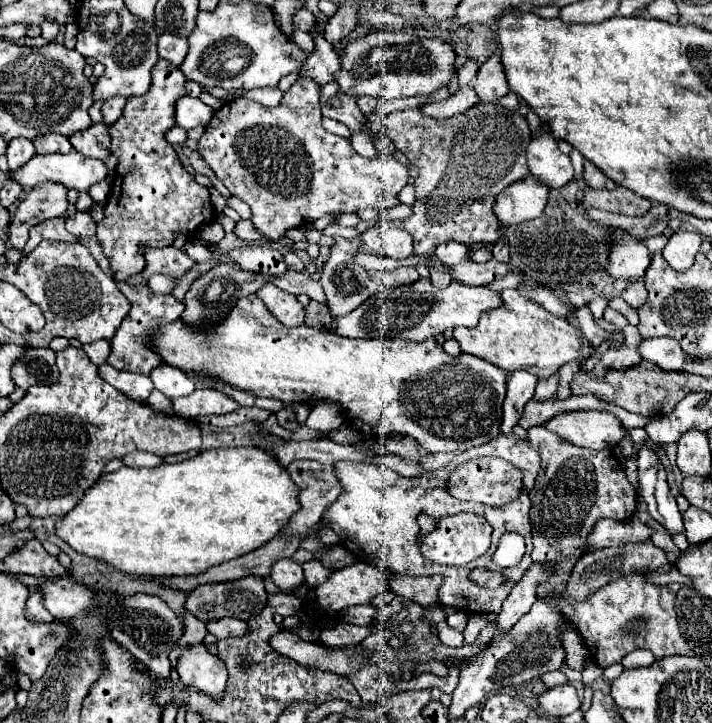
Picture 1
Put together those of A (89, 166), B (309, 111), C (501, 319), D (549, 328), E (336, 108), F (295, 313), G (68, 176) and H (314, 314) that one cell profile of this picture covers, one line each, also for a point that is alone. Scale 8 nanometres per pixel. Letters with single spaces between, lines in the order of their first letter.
A G
B
C D
E
F
H

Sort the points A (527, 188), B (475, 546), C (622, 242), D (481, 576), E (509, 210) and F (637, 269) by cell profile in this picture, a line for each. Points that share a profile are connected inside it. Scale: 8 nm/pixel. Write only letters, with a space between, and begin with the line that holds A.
A E
B
C F
D

